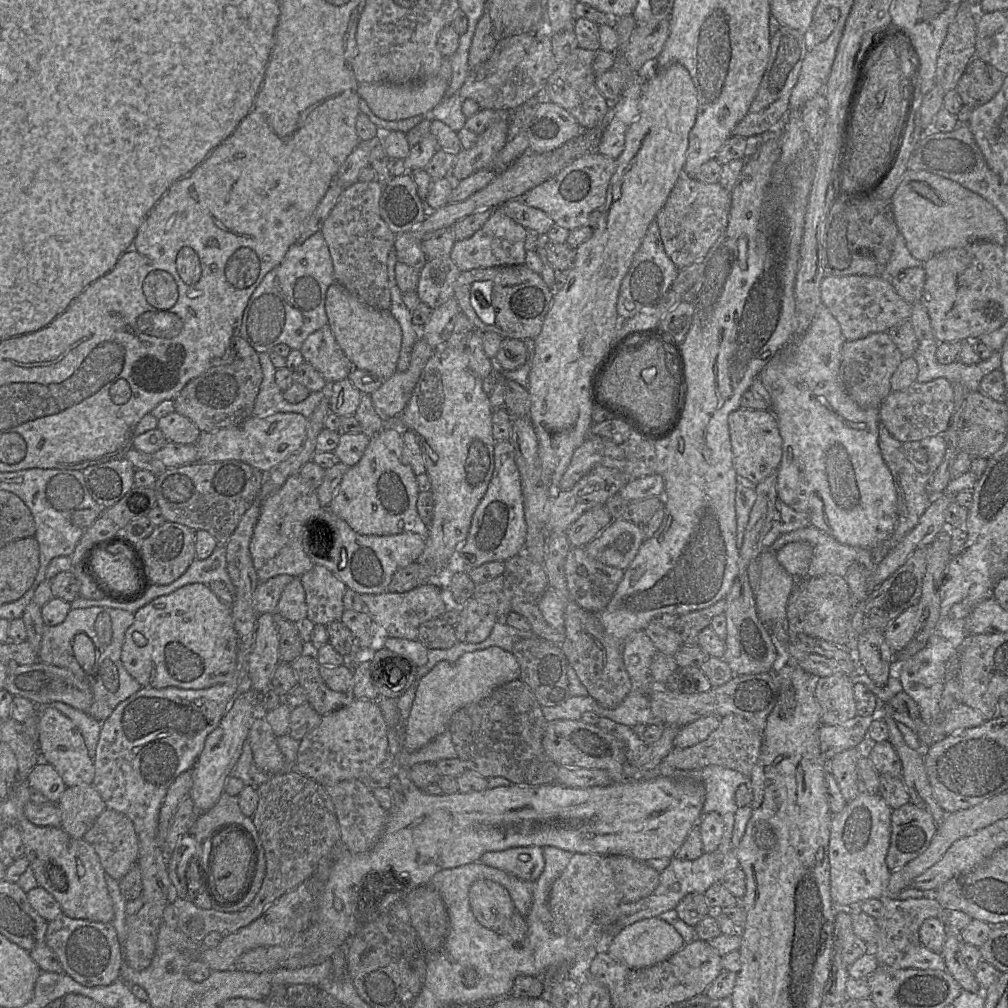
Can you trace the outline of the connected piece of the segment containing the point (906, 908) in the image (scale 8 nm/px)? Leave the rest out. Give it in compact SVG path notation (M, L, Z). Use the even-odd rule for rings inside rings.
M931 896L907 900L883 897L881 900L884 904L884 915L876 919L877 941L874 946L869 946L869 952L875 955L879 966L945 970L946 966L942 956L926 948L919 938L921 924L927 918L939 916L943 909L940 904Z

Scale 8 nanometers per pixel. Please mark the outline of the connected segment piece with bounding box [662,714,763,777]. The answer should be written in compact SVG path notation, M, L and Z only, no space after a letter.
M729 714L721 718L717 729L705 740L686 748L673 747L662 762L676 770L695 770L709 765L719 765L749 777L760 755L762 732L743 717Z

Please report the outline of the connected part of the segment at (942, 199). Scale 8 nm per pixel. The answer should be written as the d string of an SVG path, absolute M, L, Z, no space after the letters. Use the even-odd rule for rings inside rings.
M909 168L891 204L907 248L922 262L944 250L961 248L975 241L991 241L1001 246L1006 244L1007 223L994 205L957 182L931 172Z

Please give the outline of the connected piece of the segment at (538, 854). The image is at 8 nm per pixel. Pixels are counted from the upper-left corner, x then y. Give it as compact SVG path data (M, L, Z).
M539 846L488 851L480 861L529 883L534 883L540 877L545 866L543 850Z

